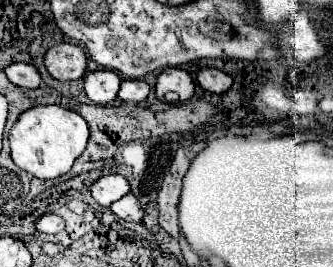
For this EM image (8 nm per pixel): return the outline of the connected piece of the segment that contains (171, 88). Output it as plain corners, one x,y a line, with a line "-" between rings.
175,67
161,71
155,83
155,95
157,99
165,99
167,93
177,93
179,101
189,101
195,93
195,85
189,73
183,69
175,69

